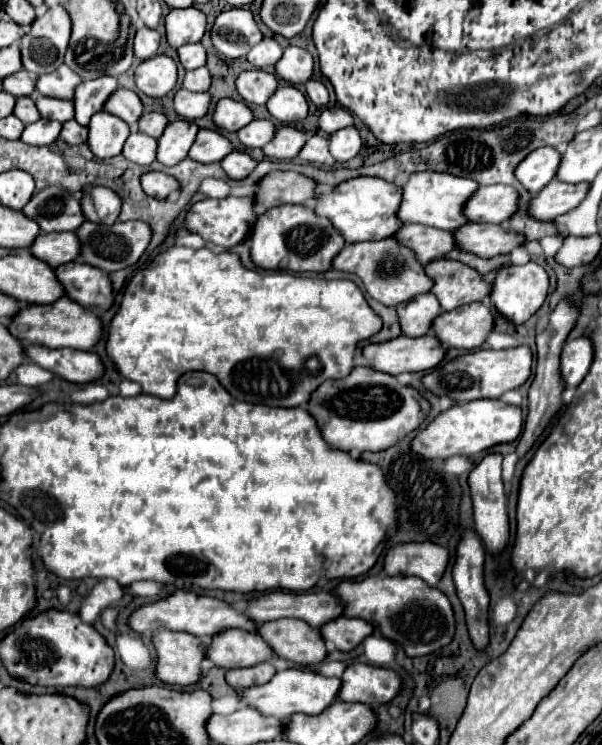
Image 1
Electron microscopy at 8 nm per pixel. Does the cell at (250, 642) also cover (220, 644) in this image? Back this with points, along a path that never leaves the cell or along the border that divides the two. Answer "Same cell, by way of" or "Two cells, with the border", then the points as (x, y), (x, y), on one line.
Same cell, by way of (250, 643)

